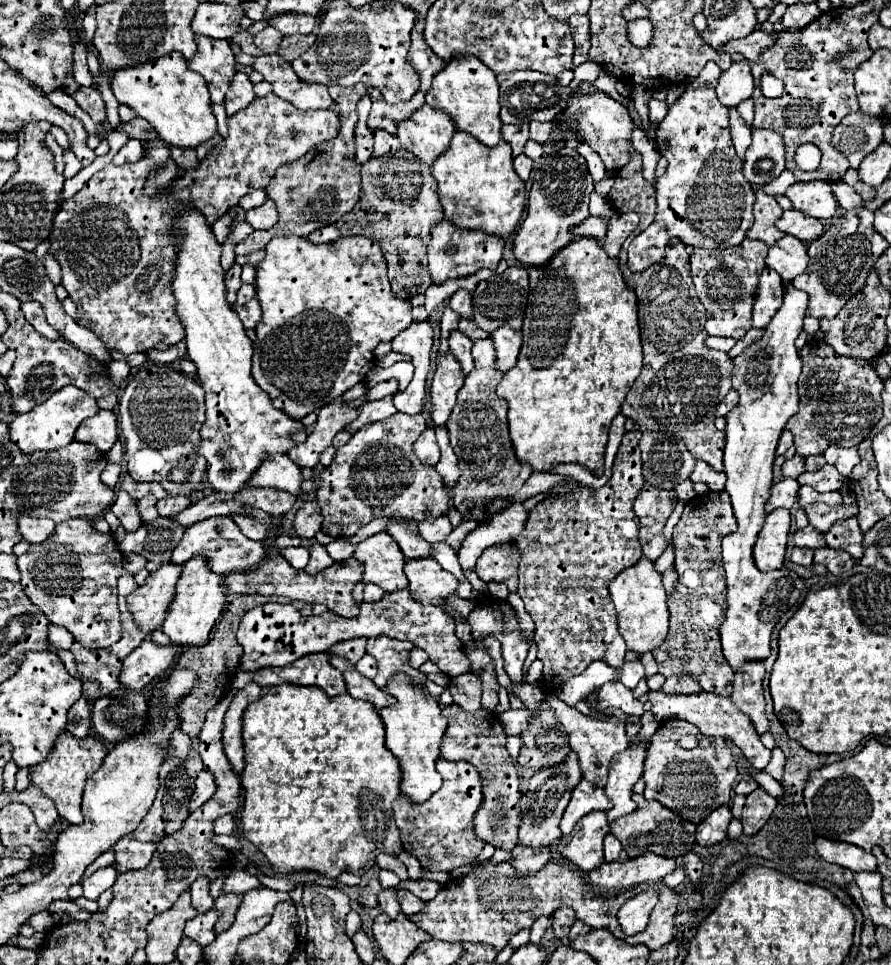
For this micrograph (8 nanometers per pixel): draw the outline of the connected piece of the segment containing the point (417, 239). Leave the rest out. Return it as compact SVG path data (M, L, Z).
M402 148L394 154L378 158L372 156L362 166L360 200L336 222L336 226L342 236L366 236L378 240L388 264L392 292L404 300L410 300L412 296L426 292L430 284L426 246L432 224L438 224L442 218L444 212L438 198L438 184L430 172L430 166Z

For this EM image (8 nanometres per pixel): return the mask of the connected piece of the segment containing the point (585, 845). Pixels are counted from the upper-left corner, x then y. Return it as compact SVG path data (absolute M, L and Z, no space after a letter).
M592 812L580 820L580 824L558 842L558 850L580 870L590 872L604 862L602 840L610 832L604 812Z

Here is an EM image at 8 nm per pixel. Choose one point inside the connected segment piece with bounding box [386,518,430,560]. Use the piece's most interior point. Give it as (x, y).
(412, 545)

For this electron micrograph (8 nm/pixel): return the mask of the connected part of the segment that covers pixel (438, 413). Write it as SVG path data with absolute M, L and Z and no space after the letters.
M438 354L436 356L436 372L432 378L432 402L434 402L434 412L432 412L432 422L434 426L444 426L446 420L452 414L452 408L456 404L456 394L462 388L466 376L460 368L460 362L448 354Z

